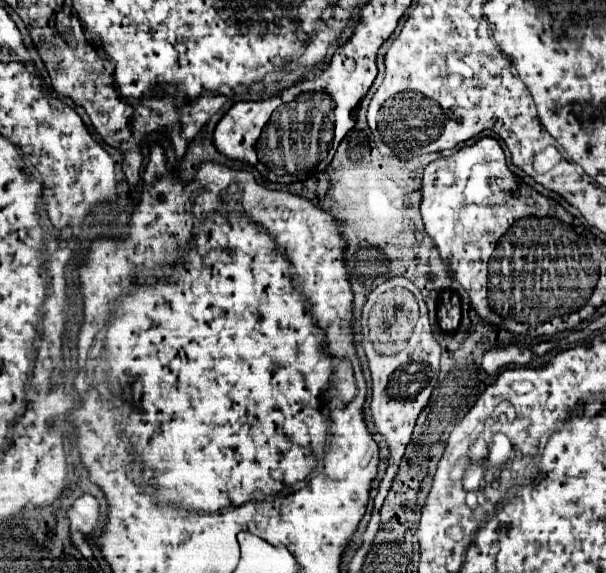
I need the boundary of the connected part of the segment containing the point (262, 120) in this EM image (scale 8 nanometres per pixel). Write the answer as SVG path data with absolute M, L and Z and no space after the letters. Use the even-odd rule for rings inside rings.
M293 86L291 88L285 88L283 90L283 96L277 94L273 98L267 98L267 100L259 100L259 102L237 102L233 104L227 114L219 120L217 128L215 128L215 146L221 154L225 154L227 158L231 160L243 160L243 162L249 162L253 164L253 154L255 154L255 144L259 140L259 134L263 130L263 126L267 124L267 120L271 118L271 112L281 106L283 102L287 100L293 100Z

